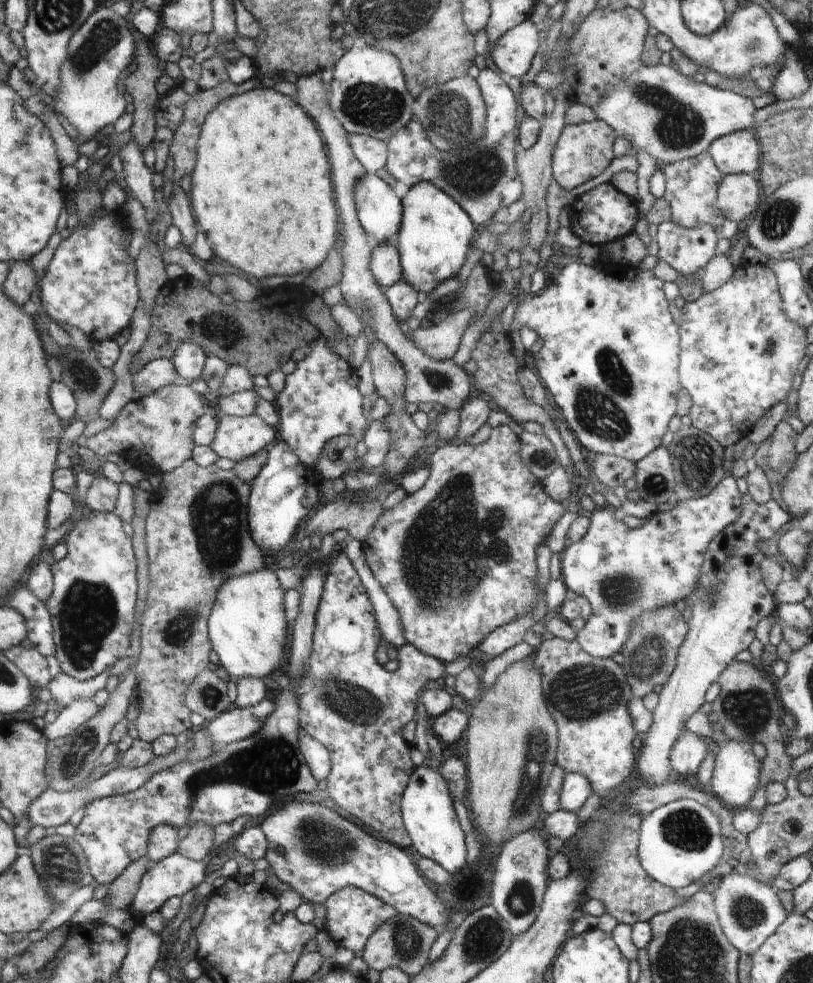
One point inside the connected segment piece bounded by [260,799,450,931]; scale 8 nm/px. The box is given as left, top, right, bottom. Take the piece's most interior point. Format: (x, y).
(312, 849)

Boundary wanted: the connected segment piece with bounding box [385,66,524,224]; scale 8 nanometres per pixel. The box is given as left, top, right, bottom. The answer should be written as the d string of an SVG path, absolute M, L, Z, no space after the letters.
M492 66L480 70L475 80L487 107L485 134L477 142L459 154L456 151L438 151L428 138L424 125L412 118L404 129L398 130L386 142L388 156L385 168L396 182L404 182L409 188L421 181L434 183L440 190L445 190L475 223L486 224L502 206L522 198L524 184L515 166L515 147L519 140L516 138L516 98L507 79Z

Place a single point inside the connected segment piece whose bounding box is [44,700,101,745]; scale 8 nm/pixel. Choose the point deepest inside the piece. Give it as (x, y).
(81, 712)

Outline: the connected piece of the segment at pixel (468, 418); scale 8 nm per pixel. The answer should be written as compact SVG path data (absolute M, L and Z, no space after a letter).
M474 393L460 410L460 424L455 442L470 442L478 428L486 423L492 410L496 408L489 399Z

